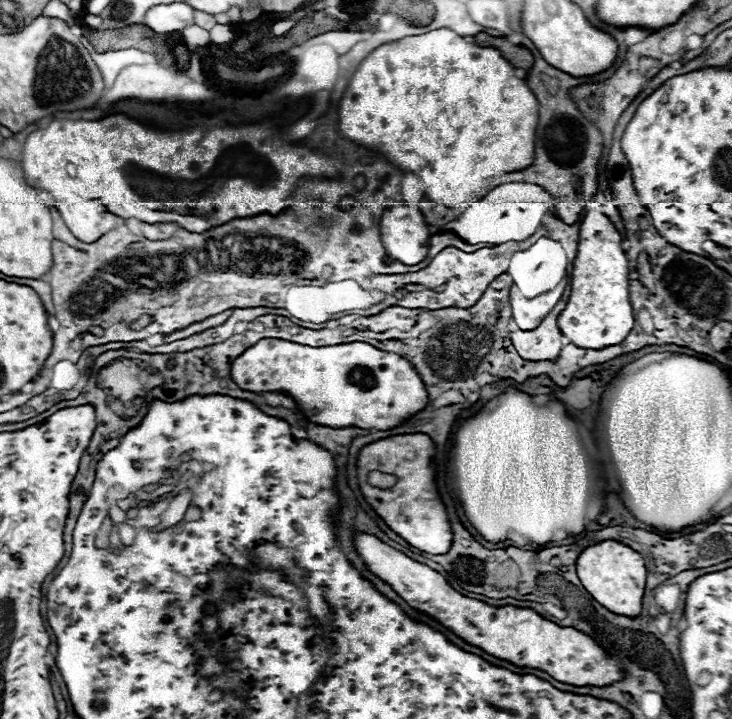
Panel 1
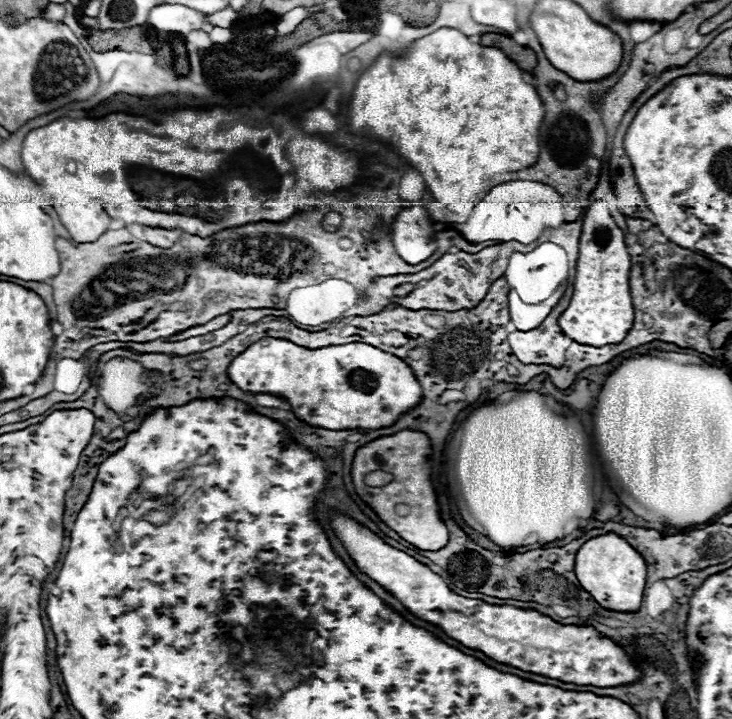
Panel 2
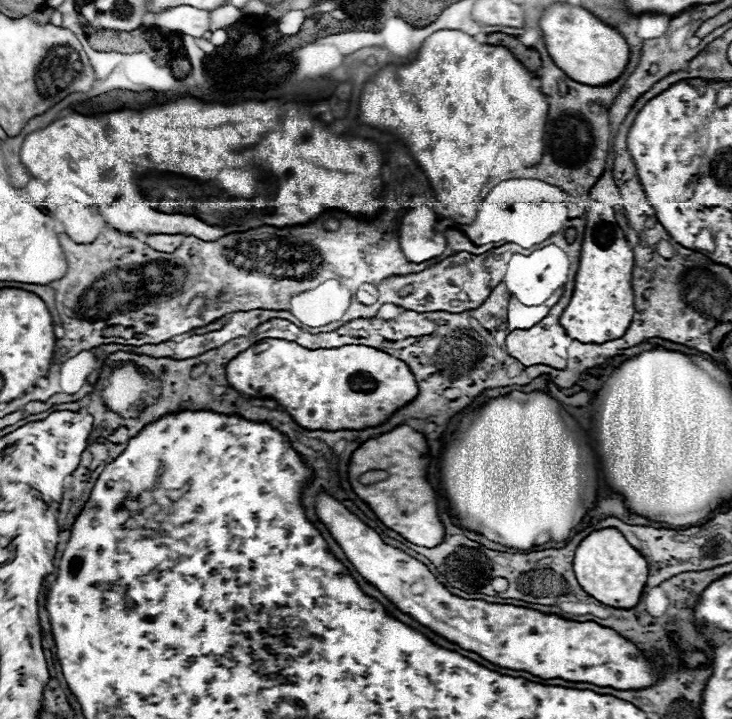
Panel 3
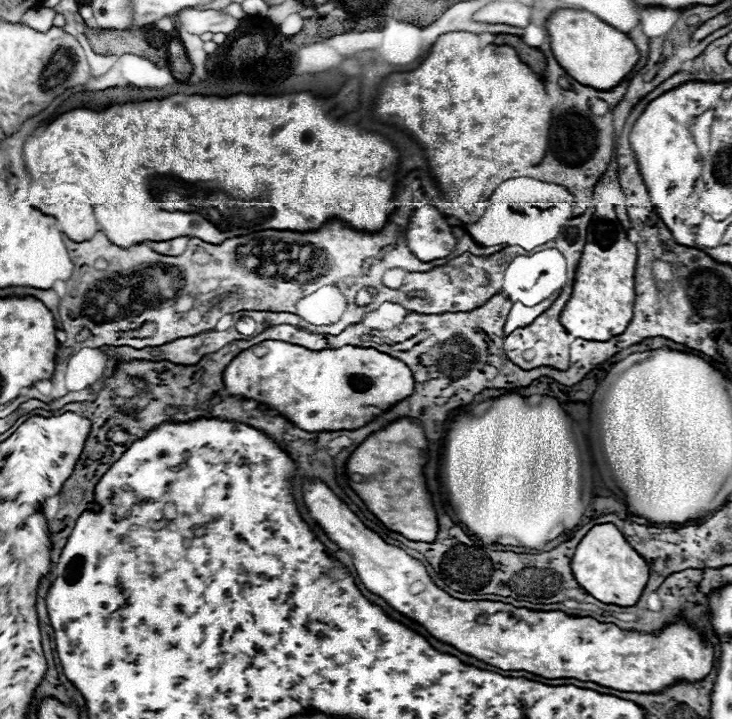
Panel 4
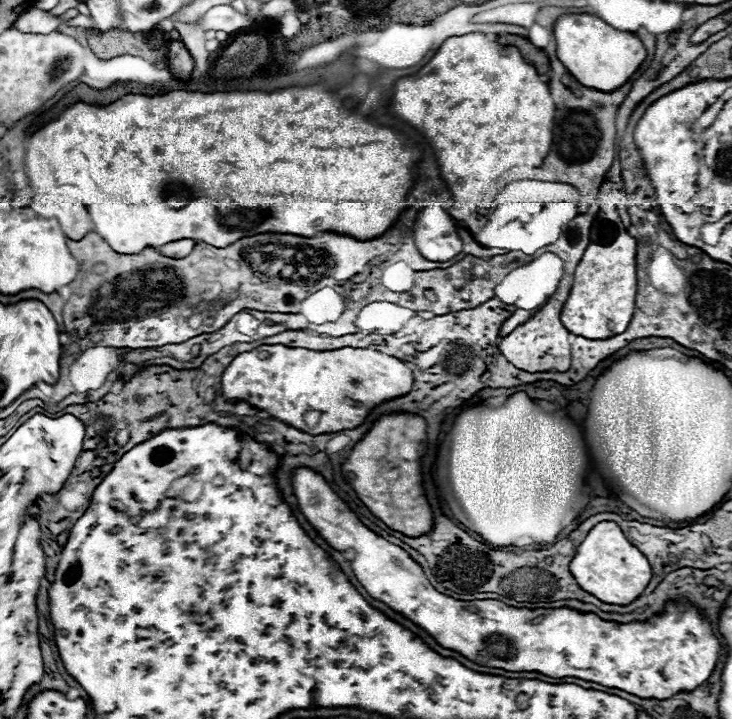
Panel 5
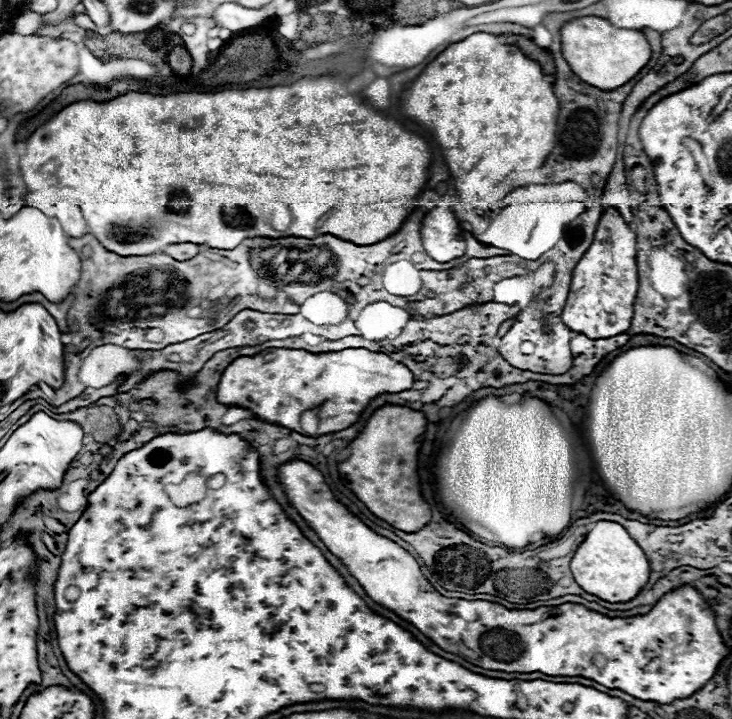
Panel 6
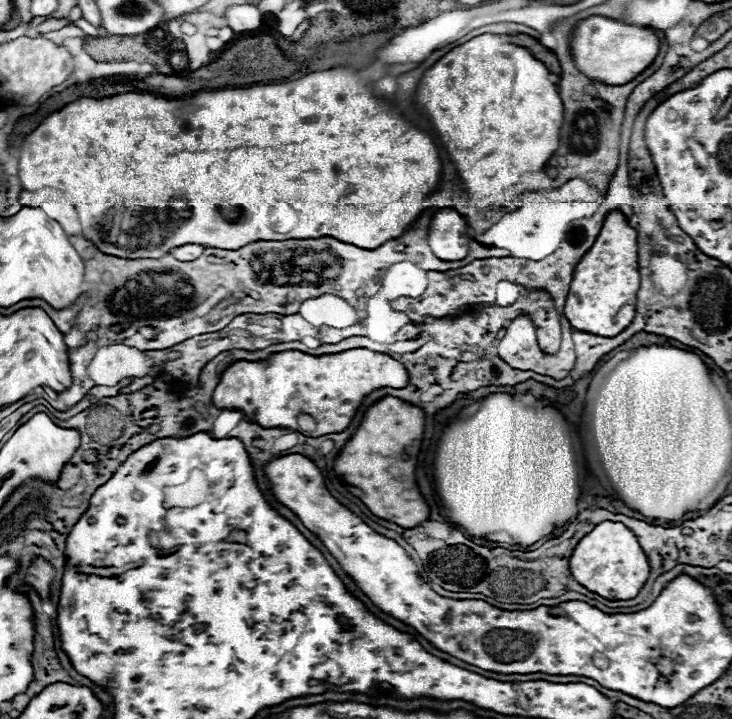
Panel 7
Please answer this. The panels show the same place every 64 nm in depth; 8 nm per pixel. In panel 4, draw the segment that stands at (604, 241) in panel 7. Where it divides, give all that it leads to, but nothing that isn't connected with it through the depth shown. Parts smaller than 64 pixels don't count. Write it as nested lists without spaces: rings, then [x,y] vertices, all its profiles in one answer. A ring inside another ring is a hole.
[[[594,204],[594,216],[588,226],[586,246],[576,268],[574,290],[560,314],[564,328],[584,340],[610,340],[624,332],[632,320],[634,310],[634,268],[636,268],[636,244],[632,244],[616,218],[614,206]]]

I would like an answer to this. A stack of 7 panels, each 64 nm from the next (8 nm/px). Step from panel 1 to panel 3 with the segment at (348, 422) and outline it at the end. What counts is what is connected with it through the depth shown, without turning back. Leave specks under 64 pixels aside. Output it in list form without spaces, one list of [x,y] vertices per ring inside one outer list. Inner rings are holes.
[[[266,338],[252,344],[248,350],[240,352],[228,362],[226,380],[236,392],[278,402],[306,430],[362,430],[388,420],[392,412],[418,396],[418,384],[410,368],[402,360],[382,350],[354,344],[308,350],[298,346],[296,342]]]

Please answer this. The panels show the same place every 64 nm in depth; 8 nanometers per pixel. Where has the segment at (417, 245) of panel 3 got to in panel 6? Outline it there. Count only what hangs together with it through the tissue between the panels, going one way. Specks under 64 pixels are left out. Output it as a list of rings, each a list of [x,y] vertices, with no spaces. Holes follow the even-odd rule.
[[[438,206],[424,218],[422,244],[428,256],[438,262],[448,262],[464,256],[466,242],[462,238],[460,222],[452,210]]]

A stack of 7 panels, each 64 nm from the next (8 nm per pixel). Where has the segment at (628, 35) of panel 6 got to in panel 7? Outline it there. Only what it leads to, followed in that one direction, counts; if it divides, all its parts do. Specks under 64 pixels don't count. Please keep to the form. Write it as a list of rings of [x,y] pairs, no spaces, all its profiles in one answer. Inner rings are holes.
[[[590,16],[574,28],[570,46],[578,68],[586,76],[604,80],[604,84],[626,84],[654,62],[660,50],[660,38],[648,26],[626,24],[608,16]]]

